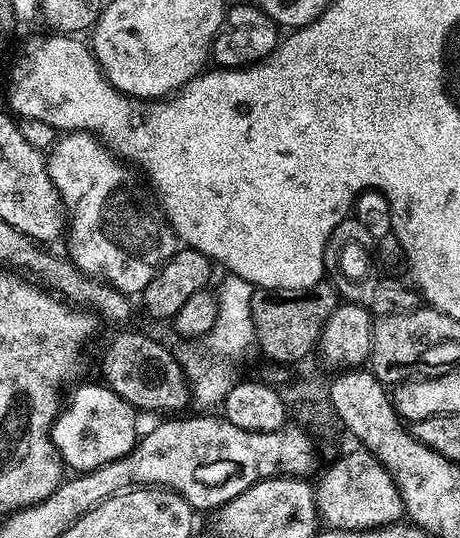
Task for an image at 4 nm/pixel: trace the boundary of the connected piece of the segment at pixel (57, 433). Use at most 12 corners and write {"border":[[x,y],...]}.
{"border":[[102,383],[81,384],[53,422],[74,473],[123,458],[138,413]]}

